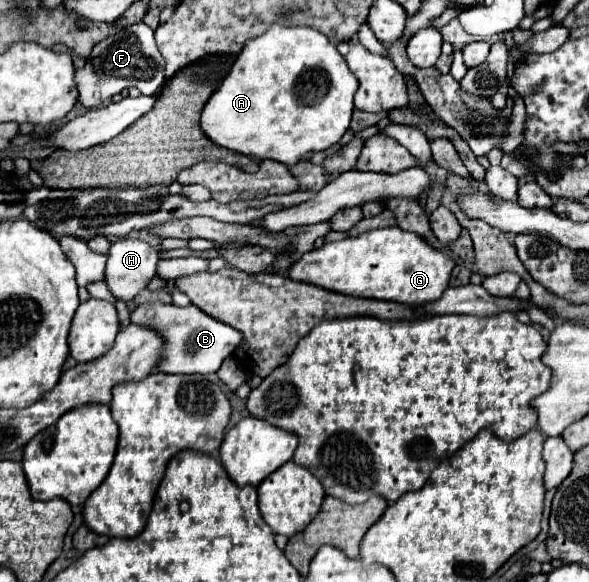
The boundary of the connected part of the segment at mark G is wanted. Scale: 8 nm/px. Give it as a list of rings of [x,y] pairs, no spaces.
[[[385,227],[367,231],[353,239],[325,243],[321,249],[305,253],[287,275],[295,281],[313,281],[315,285],[325,285],[325,289],[337,289],[337,293],[349,293],[353,297],[383,299],[419,307],[441,297],[449,285],[455,265],[457,263],[449,251],[427,245],[421,235],[403,231],[401,227]]]

